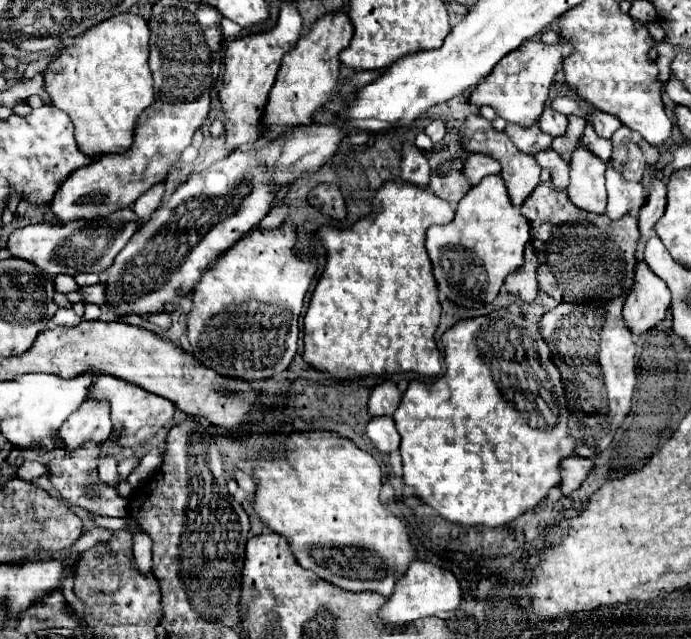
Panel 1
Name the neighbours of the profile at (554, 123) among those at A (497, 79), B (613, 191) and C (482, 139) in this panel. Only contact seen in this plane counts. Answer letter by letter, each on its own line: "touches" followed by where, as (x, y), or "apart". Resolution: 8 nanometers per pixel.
A: touches (542, 111)
B: apart
C: apart

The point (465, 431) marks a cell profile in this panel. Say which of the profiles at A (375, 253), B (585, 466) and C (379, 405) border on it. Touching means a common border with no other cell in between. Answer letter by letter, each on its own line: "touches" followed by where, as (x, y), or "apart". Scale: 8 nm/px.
A: touches (442, 362)
B: touches (559, 468)
C: touches (398, 406)

